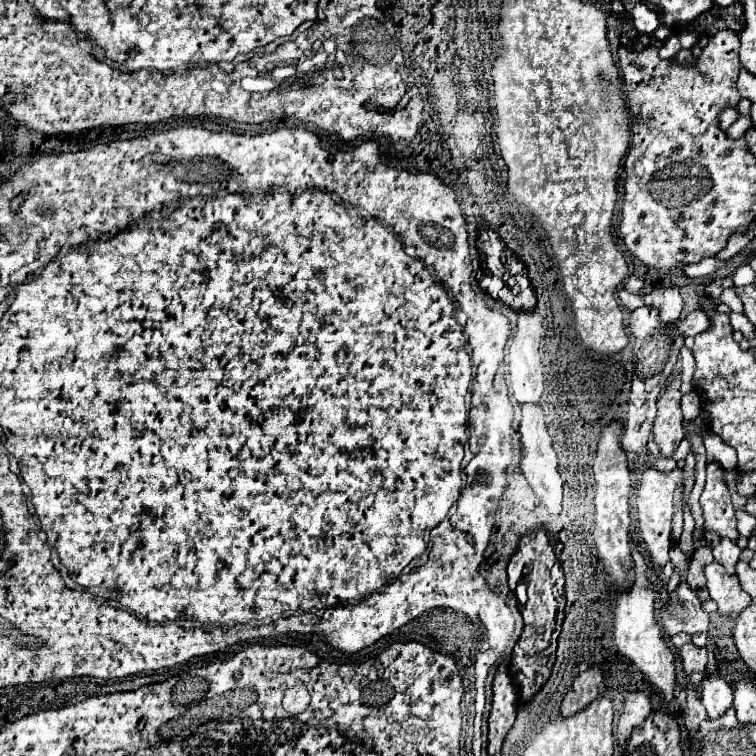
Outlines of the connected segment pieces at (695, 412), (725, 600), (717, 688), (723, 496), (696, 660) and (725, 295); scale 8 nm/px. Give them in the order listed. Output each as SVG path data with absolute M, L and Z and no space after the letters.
M681 398L681 409L685 422L694 421L701 413L702 405L699 398Z
M712 561L704 567L706 579L708 579L708 593L718 603L718 611L722 615L740 615L742 609L750 605L750 595L740 587L740 581L736 575L728 575L722 571L722 565Z
M706 677L702 681L702 703L710 719L720 717L732 705L732 687L722 677Z
M710 463L706 467L706 487L702 491L700 505L704 509L706 529L716 531L720 537L728 537L730 541L736 541L738 529L734 507L730 501L728 487L724 483L722 467L718 463Z
M686 643L680 649L680 659L682 659L684 671L690 677L690 681L700 683L704 679L704 671L706 671L706 649L696 647L694 643Z
M730 287L730 289L724 289L722 295L720 295L720 301L726 303L734 313L742 313L742 299L736 295L736 291Z

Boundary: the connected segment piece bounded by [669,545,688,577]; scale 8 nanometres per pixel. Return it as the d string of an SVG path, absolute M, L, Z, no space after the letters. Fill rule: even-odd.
M674 545L669 552L670 561L674 563L674 567L682 573L682 577L686 575L686 563L688 563L688 557L686 553L682 553L682 549L678 545Z

